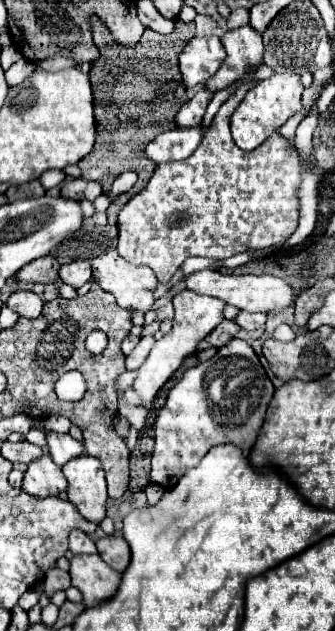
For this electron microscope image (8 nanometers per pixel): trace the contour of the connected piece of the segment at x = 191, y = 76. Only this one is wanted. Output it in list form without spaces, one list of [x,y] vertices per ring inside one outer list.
[[[194,37],[180,53],[180,73],[186,87],[204,85],[224,63],[226,51],[220,37]]]

